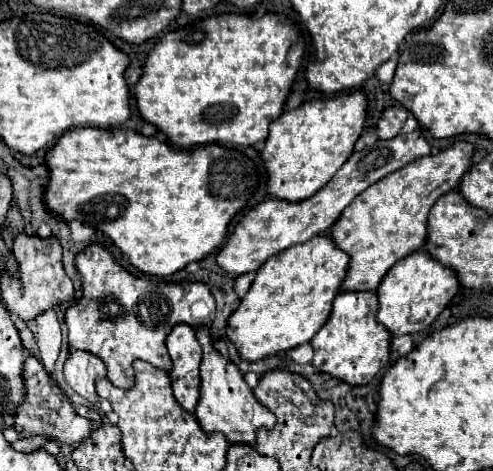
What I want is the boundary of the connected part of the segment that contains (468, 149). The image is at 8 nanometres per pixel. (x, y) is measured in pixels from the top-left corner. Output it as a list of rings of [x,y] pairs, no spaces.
[[[458,141],[454,147],[438,155],[420,157],[404,169],[390,173],[378,183],[370,185],[364,193],[344,209],[330,229],[330,237],[338,249],[348,253],[350,265],[342,281],[342,291],[376,291],[386,271],[412,251],[418,251],[426,241],[426,221],[434,201],[456,189],[460,177],[470,169],[474,147]]]

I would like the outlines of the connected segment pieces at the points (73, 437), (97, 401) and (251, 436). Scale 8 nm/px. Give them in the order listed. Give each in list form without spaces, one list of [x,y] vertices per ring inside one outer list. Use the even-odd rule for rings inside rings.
[[[28,357],[24,363],[24,381],[26,381],[26,401],[16,413],[16,431],[20,433],[20,439],[44,435],[46,439],[54,439],[62,445],[74,445],[88,439],[88,433],[92,431],[92,421],[80,417],[68,397],[60,391],[60,387],[50,379],[50,375],[44,371],[44,365],[36,357]]]
[[[72,351],[64,365],[64,375],[66,375],[66,383],[72,387],[74,393],[84,397],[94,409],[98,411],[104,409],[104,413],[108,413],[104,401],[98,397],[94,389],[96,377],[106,375],[106,365],[100,361],[100,357],[86,351]]]
[[[200,327],[196,329],[196,337],[202,345],[204,357],[202,357],[202,365],[200,365],[200,377],[202,377],[202,385],[200,385],[200,401],[196,407],[196,419],[200,423],[200,427],[204,429],[206,435],[212,433],[222,433],[226,437],[228,443],[244,443],[244,445],[254,445],[256,443],[256,431],[260,427],[264,429],[272,429],[276,417],[256,401],[254,393],[248,389],[242,373],[238,371],[238,367],[234,363],[230,363],[228,359],[224,359],[210,341],[210,329],[208,327]]]

